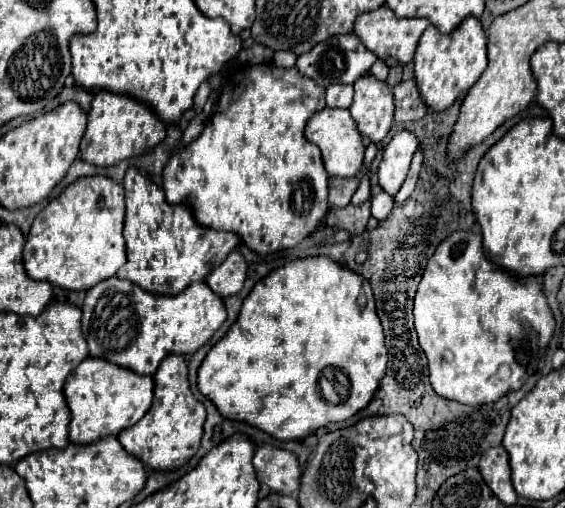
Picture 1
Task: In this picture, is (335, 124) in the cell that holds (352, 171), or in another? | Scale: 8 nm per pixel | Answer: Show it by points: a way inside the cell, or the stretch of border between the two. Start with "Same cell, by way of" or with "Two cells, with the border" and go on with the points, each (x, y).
Same cell, by way of (341, 150)

